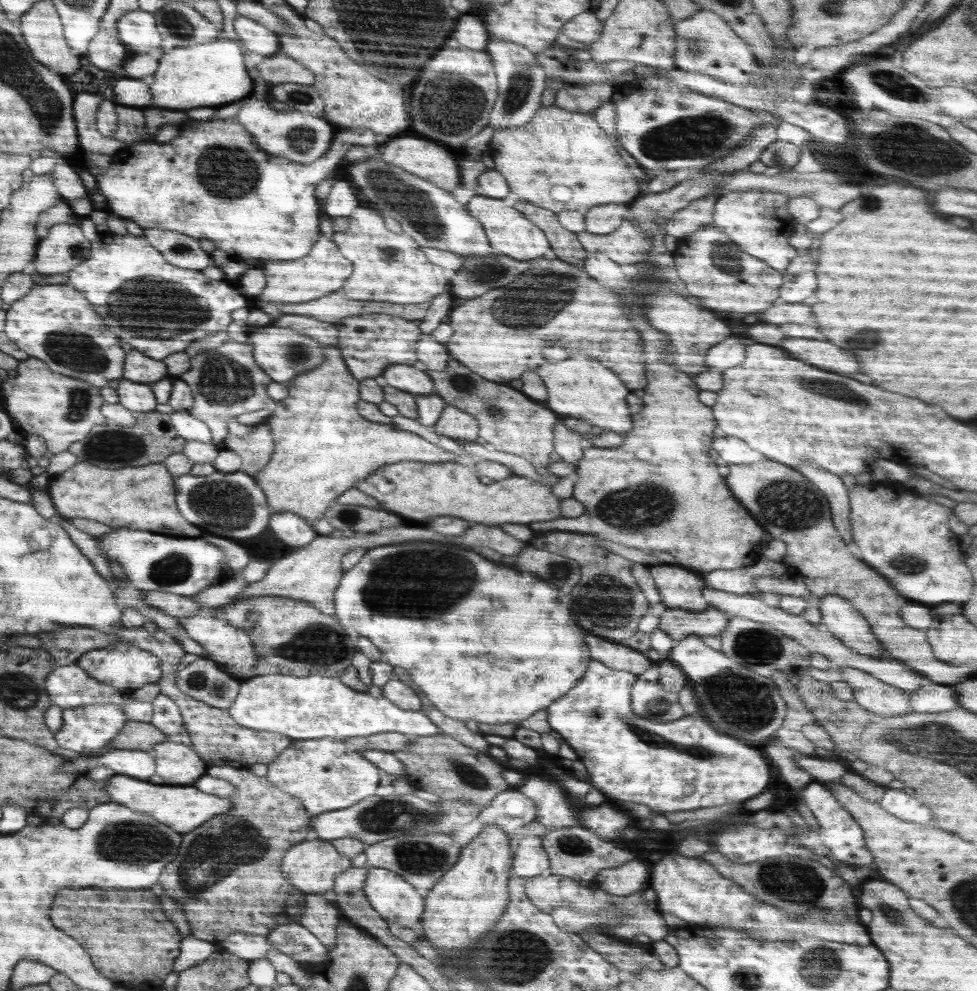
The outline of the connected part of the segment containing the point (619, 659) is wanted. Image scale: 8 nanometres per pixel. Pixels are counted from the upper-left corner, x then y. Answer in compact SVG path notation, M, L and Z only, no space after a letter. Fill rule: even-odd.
M586 636L586 644L590 646L590 656L611 669L623 670L635 675L648 670L654 662L648 660L646 654L636 649L616 644L616 641L606 642L598 636Z

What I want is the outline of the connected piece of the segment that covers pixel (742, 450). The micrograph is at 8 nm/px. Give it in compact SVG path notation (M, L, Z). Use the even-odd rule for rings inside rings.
M713 437L711 448L718 452L726 464L752 464L766 459L766 456L738 437Z

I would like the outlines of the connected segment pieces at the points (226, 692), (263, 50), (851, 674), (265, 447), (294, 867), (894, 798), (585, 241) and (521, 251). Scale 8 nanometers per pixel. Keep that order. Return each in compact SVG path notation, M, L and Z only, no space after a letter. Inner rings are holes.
M208 656L188 664L175 677L177 687L184 694L219 709L230 708L238 696L241 681Z
M238 16L234 20L234 30L236 30L238 38L246 44L246 48L252 52L268 56L274 54L276 50L280 50L278 36L272 30L262 28L259 22Z
M838 667L841 680L853 688L854 700L874 714L884 717L911 712L909 694L890 686L875 676L857 668Z
M252 426L250 434L234 436L227 433L221 447L233 450L241 458L239 470L248 475L256 476L270 462L275 449L275 442L266 426Z
M311 839L303 841L295 846L292 846L284 859L281 860L282 876L290 882L297 890L304 894L308 893L326 893L334 887L334 880L338 874L345 872L351 867L351 859L342 856L332 846L330 841L322 841Z
M888 787L884 792L884 798L880 800L879 804L882 808L886 808L890 814L900 816L902 820L912 820L920 824L920 822L930 822L932 814L930 808L924 806L918 798L914 798L914 794L906 794L908 790L894 790Z
M625 218L622 224L610 234L594 236L584 231L578 234L578 240L588 252L588 256L596 252L604 252L616 264L627 265L642 260L636 258L636 254L650 250L650 244L646 242L646 236L640 230L641 228L634 226L633 220Z
M474 194L465 204L470 216L477 218L482 223L490 246L496 248L498 252L518 260L532 260L532 258L544 256L544 252L550 248L550 242L546 240L544 232L538 230L531 220L528 220L513 206L508 207L502 202L503 199Z

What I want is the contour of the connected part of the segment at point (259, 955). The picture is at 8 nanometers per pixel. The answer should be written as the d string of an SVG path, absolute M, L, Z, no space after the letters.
M241 931L230 934L221 943L226 952L248 962L266 958L269 946L268 940L262 935Z

